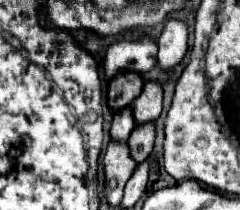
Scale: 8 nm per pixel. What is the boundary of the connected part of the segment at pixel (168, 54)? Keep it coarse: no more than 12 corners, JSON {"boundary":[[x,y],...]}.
{"boundary":[[169,18],[157,40],[157,64],[171,70],[187,52],[187,24]]}

